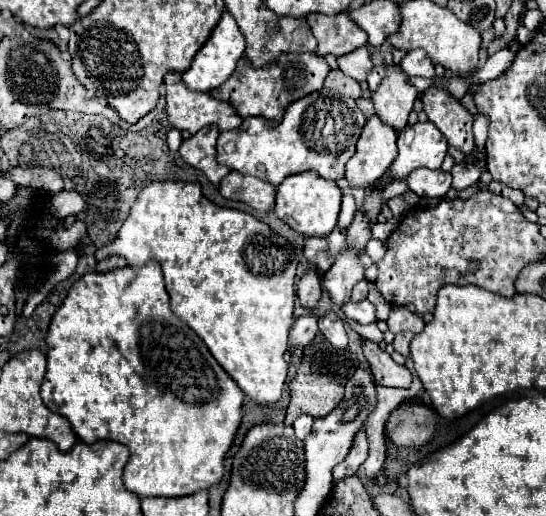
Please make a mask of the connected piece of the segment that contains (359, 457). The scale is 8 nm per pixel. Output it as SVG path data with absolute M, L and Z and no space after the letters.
M364 430L358 432L358 438L354 440L352 444L352 450L350 454L344 458L344 462L340 462L336 468L334 468L334 480L332 480L332 486L336 486L342 478L348 478L348 476L354 476L356 470L360 468L360 464L366 460L368 456L368 442L366 442L366 434Z

